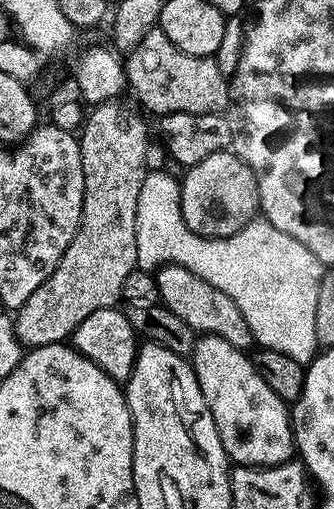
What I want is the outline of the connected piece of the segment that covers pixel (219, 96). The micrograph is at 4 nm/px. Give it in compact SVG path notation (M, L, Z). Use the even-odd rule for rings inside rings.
M160 26L151 27L138 45L123 60L127 90L156 117L170 113L219 115L230 107L230 79L218 69L215 58L182 53L162 33Z

